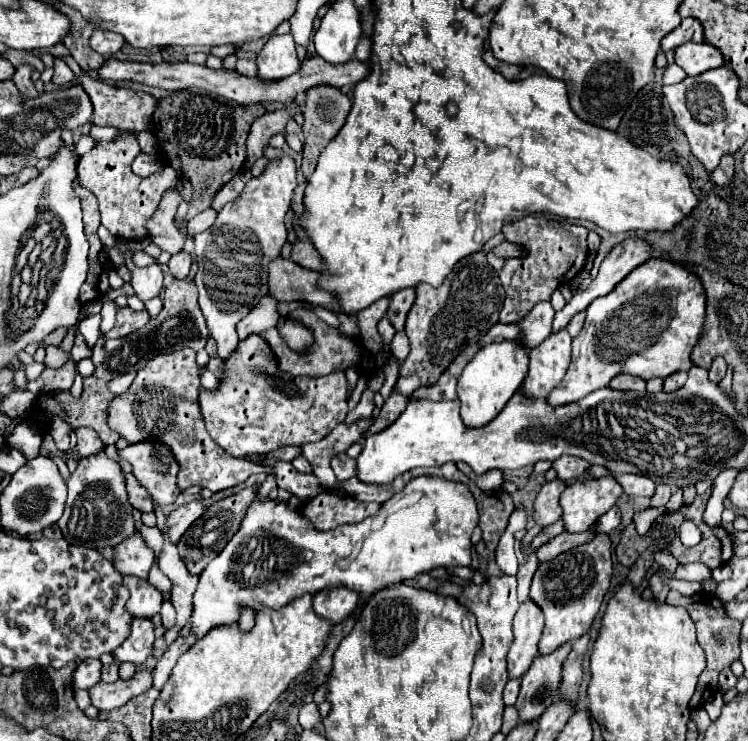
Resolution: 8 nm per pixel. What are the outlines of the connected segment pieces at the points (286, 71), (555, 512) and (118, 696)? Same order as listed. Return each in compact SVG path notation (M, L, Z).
M274 34L260 50L256 62L258 78L262 80L280 80L284 76L294 74L300 68L300 60L296 54L296 42L292 34Z
M554 478L552 482L546 482L542 490L538 492L534 500L534 520L540 526L550 526L552 522L562 518L562 506L560 506L560 494L566 490L566 482L560 478Z
M138 670L130 680L118 680L114 684L98 682L88 692L92 706L96 706L98 710L114 710L124 706L130 698L144 694L148 688L152 688L150 670Z

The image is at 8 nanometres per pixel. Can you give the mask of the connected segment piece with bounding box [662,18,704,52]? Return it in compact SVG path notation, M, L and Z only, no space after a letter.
M684 18L678 28L674 28L670 34L666 34L662 38L662 52L670 52L670 50L674 50L676 46L680 46L688 40L692 40L692 42L702 42L704 40L702 24L696 22L694 18Z

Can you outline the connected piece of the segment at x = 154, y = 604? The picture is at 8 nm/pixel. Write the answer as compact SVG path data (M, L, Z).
M124 576L124 586L130 590L130 600L126 602L126 610L134 618L152 618L160 612L162 594L148 580L136 576Z

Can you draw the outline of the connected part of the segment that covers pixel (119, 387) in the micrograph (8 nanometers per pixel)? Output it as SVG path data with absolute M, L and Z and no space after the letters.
M134 372L124 374L124 376L120 376L120 378L114 378L114 380L110 382L110 392L114 392L114 394L122 394L122 392L126 392L126 390L132 386L134 378L136 378Z

